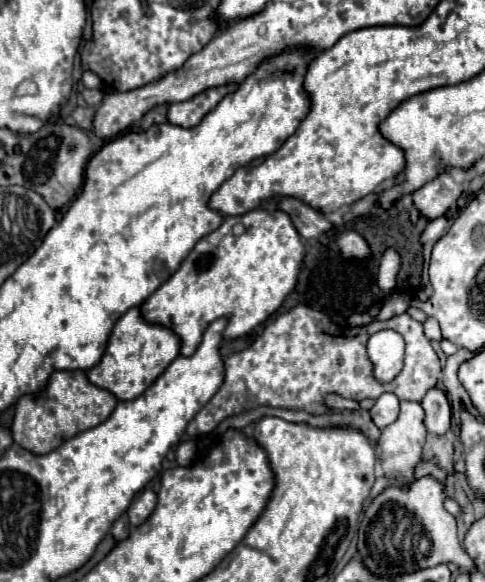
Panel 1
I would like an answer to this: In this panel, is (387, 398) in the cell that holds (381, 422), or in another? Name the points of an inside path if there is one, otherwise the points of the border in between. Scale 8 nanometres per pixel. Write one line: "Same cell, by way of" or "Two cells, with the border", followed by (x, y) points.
Same cell, by way of (384, 421)

